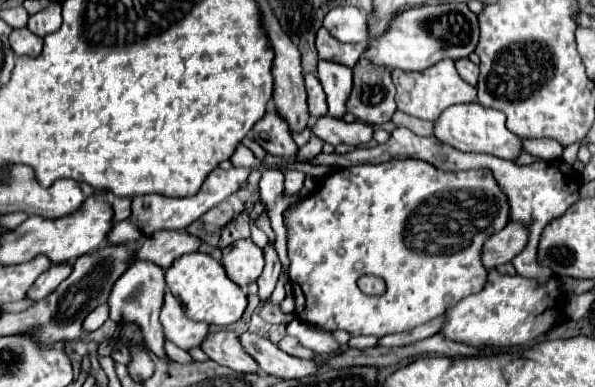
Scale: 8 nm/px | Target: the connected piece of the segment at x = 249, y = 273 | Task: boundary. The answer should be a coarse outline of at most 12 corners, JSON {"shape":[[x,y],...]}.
{"shape":[[240,239],[222,251],[226,275],[240,287],[256,281],[262,249]]}

